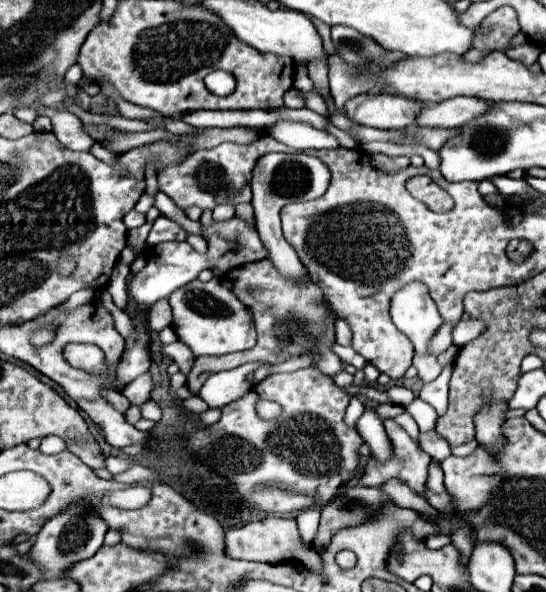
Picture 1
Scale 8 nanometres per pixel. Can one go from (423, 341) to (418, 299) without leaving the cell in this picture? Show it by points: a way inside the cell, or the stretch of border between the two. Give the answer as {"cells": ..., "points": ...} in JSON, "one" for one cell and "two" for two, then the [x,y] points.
{"cells":"one","points":[[419,335]]}

